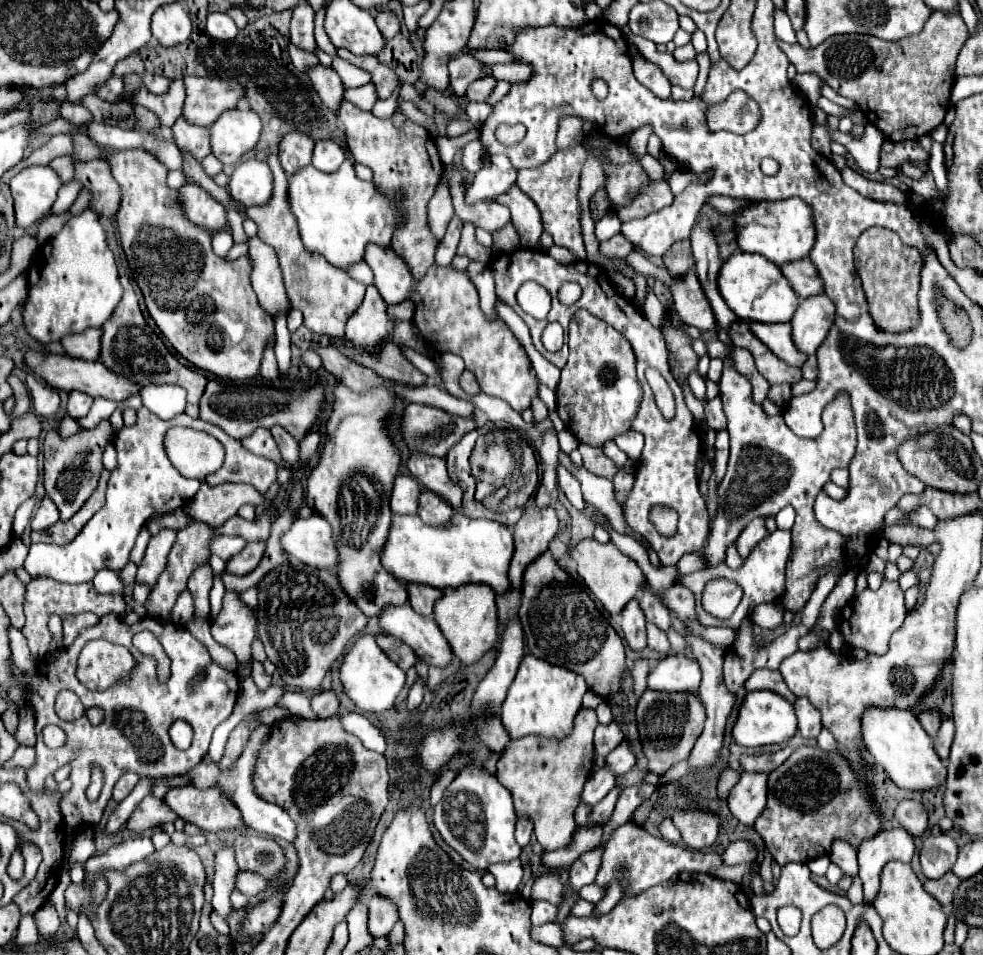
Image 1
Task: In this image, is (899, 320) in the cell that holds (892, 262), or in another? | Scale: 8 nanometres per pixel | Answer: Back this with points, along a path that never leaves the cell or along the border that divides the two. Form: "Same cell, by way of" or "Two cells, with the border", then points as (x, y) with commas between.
Same cell, by way of (891, 291)

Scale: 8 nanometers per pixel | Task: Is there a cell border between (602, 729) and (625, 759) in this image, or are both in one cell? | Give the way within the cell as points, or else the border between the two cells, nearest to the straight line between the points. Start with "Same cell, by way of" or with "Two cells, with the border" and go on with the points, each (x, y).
Two cells, with the border (606, 763), (606, 757), (609, 755), (609, 752), (611, 752), (611, 750), (614, 750), (624, 739)

